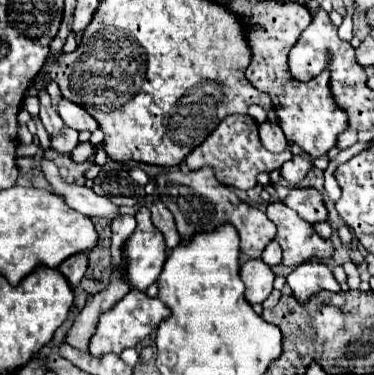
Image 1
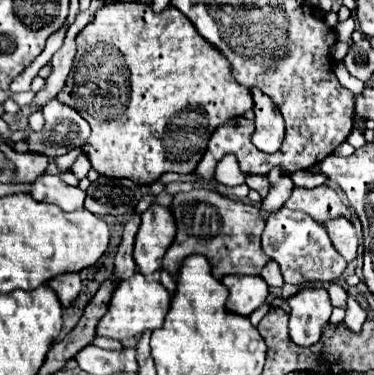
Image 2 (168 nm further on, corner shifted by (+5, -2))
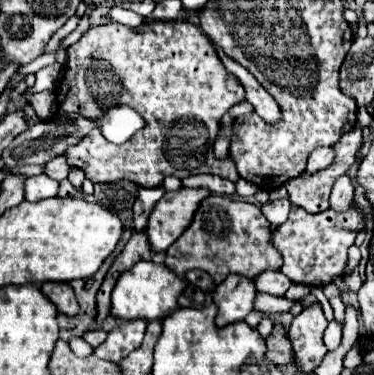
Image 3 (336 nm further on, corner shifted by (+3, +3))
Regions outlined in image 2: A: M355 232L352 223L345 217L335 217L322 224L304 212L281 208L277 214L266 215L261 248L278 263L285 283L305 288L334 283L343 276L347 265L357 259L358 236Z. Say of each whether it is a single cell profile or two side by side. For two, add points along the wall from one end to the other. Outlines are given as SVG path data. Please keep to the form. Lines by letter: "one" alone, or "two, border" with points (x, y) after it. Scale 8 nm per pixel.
A: two, border (324, 224), (324, 228), (335, 249), (349, 262)

